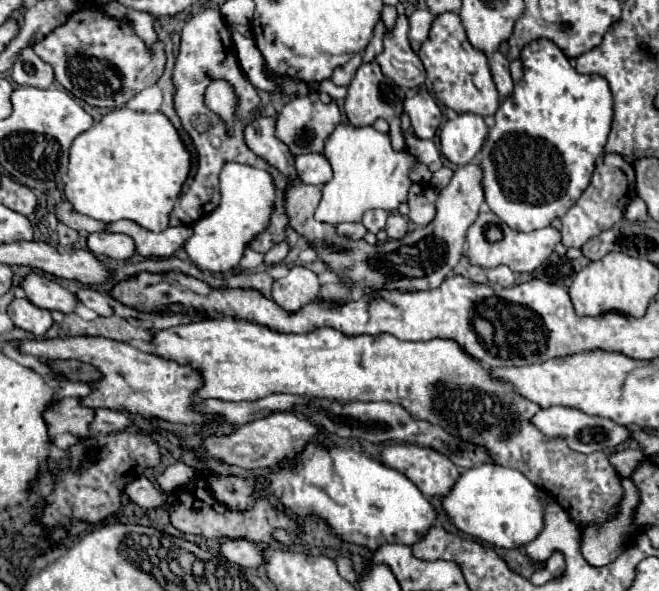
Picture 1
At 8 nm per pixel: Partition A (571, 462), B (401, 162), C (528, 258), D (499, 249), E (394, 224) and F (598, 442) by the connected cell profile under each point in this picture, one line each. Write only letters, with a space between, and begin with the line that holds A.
A
B
C D
E
F

